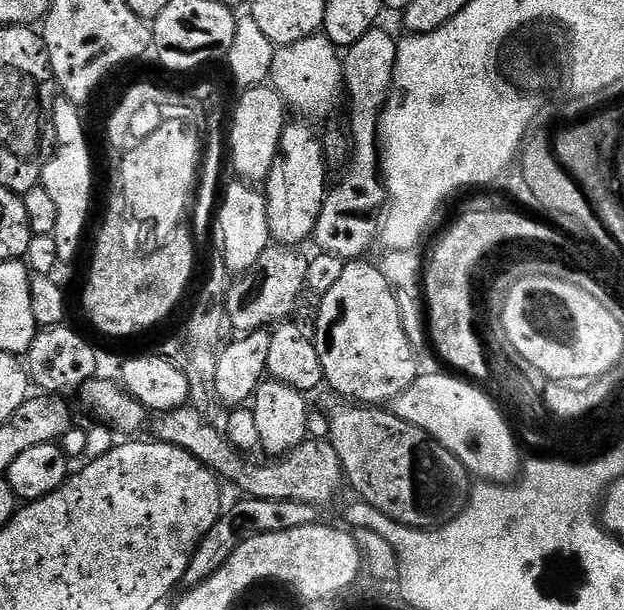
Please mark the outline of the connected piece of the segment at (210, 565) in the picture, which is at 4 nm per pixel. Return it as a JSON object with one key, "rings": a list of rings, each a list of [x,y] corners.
{"rings":[[[245,496],[237,505],[232,505],[223,510],[214,527],[206,531],[206,535],[200,540],[200,548],[188,561],[188,566],[184,572],[183,584],[191,587],[210,579],[214,571],[234,555],[234,551],[246,539],[257,537],[263,533],[277,533],[278,531],[290,531],[294,527],[306,527],[315,525],[321,520],[321,510],[317,506],[306,502],[288,502],[278,499],[260,499]]]}

